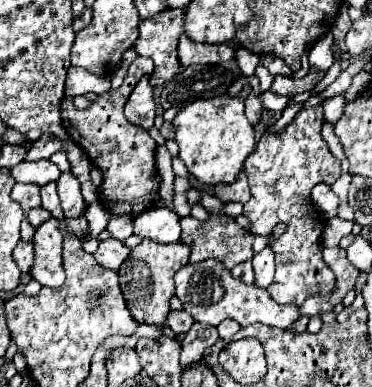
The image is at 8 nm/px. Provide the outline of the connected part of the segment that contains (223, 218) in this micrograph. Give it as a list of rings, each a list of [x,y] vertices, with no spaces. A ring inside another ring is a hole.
[[[209,214],[207,220],[195,220],[193,216],[185,216],[181,218],[181,242],[187,244],[191,248],[191,256],[189,262],[201,262],[207,258],[215,258],[219,260],[227,270],[231,270],[235,264],[251,260],[253,258],[253,234],[243,230],[233,216],[227,214]]]

